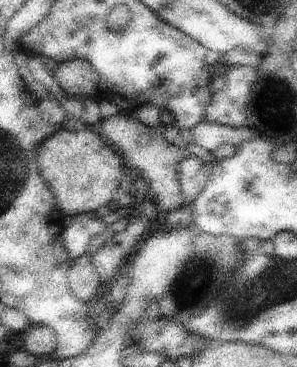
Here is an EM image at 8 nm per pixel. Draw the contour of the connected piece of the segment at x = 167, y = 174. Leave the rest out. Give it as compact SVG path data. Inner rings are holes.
M120 110L115 115L103 118L97 129L107 142L118 150L128 168L138 168L143 178L157 193L159 207L161 207L161 211L165 211L164 215L187 205L187 199L185 199L185 193L183 193L183 187L179 181L181 161L185 161L190 156L187 148L170 144L163 138L161 129L154 130L152 127L147 127L138 118L123 115ZM142 134L148 139L146 145L142 145L139 140L139 136Z

